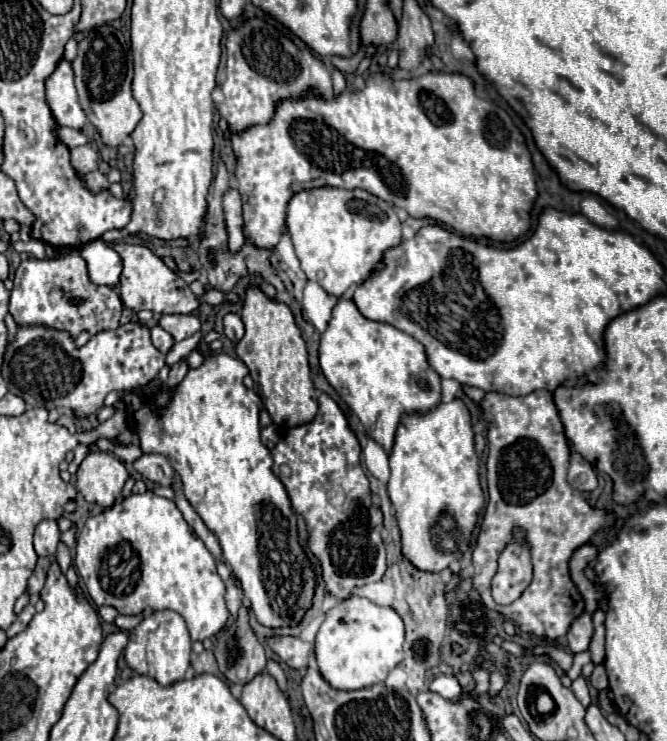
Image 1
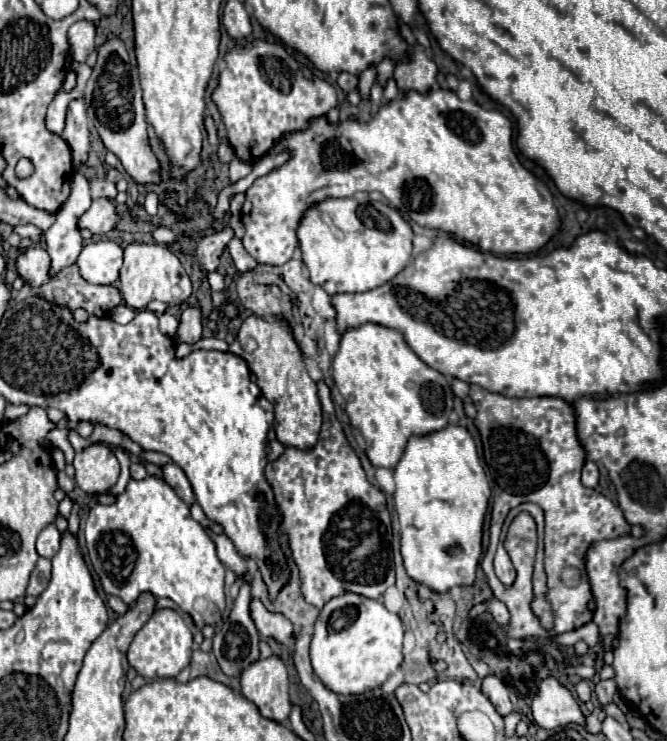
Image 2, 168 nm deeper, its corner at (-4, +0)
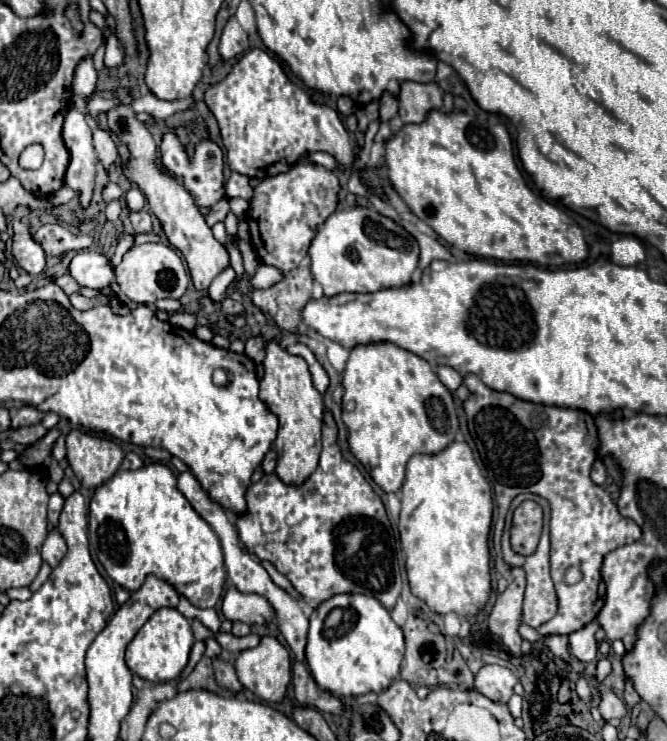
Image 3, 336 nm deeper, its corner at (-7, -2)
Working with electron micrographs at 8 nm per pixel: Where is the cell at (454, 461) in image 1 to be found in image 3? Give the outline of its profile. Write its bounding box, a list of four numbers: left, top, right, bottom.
[399,442,493,616]

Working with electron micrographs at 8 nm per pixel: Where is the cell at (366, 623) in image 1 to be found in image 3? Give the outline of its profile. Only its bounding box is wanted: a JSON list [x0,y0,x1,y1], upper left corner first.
[305,594,405,698]

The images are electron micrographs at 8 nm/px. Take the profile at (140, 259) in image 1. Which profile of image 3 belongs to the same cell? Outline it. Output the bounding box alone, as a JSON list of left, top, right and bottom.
[115,244,189,304]

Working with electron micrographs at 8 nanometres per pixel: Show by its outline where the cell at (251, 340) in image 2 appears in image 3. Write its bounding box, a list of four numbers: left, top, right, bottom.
[259,342,323,486]

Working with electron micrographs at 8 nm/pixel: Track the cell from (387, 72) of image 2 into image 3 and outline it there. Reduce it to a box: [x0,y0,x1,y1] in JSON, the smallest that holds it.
[379,92,397,122]

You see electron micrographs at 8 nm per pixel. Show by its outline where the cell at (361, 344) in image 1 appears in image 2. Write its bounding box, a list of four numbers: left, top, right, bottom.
[332,324,452,468]

